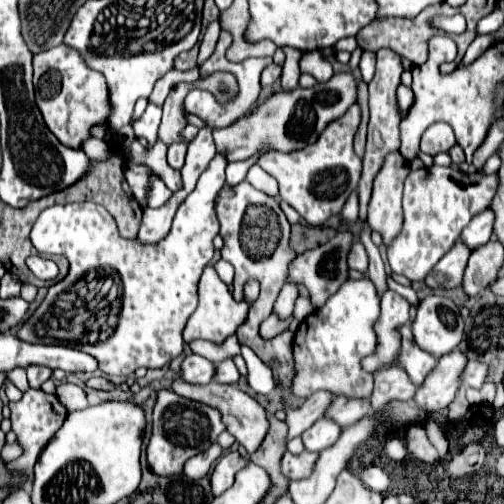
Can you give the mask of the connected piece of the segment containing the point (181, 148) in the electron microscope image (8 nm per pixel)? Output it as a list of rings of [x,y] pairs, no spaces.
[[[171,145],[169,151],[167,151],[167,163],[173,169],[181,169],[183,159],[185,159],[185,151],[187,151],[187,145]]]

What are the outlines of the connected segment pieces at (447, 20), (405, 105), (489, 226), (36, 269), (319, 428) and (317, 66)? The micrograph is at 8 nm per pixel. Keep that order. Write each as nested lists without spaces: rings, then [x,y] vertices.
[[[456,14],[455,17],[443,17],[443,15],[437,15],[431,19],[431,25],[435,29],[441,29],[447,34],[461,34],[466,29],[466,20],[461,17],[461,14]]]
[[[401,84],[397,89],[397,102],[401,110],[408,111],[414,103],[412,89]]]
[[[491,209],[479,213],[475,219],[471,219],[471,225],[463,229],[461,241],[467,243],[471,249],[485,245],[493,235],[493,223],[495,223],[495,213],[491,213]]]
[[[39,255],[29,257],[27,259],[27,267],[33,271],[35,277],[39,277],[43,281],[55,279],[59,275],[59,267],[51,259],[45,259],[45,257],[39,257]]]
[[[321,417],[319,421],[315,421],[315,425],[311,425],[311,429],[307,429],[301,439],[305,443],[307,451],[321,451],[331,447],[339,435],[341,435],[341,427],[335,425],[335,421],[331,421],[329,417]]]
[[[311,51],[305,55],[303,59],[303,71],[311,73],[319,83],[329,81],[333,77],[333,67],[329,65],[329,61],[325,57],[319,55],[319,51]]]

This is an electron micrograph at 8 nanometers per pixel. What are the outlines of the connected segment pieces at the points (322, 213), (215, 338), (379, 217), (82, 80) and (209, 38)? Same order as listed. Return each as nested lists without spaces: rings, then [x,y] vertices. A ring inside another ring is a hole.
[[[351,105],[339,121],[331,121],[323,135],[313,145],[291,153],[265,153],[259,157],[259,167],[279,183],[279,195],[287,201],[309,225],[323,225],[333,215],[339,215],[347,197],[357,189],[361,177],[361,159],[353,151],[353,137],[361,123],[359,105]]]
[[[207,265],[203,271],[203,277],[199,281],[199,307],[189,317],[187,327],[183,331],[183,339],[185,339],[185,343],[191,343],[195,339],[207,339],[213,343],[221,343],[229,335],[235,333],[235,329],[243,323],[245,317],[247,317],[247,307],[243,303],[237,303],[231,297],[227,285],[217,277],[215,269],[211,265]]]
[[[393,153],[391,157],[387,157],[383,169],[375,177],[367,225],[371,227],[371,231],[381,233],[385,247],[389,247],[403,229],[401,195],[407,173],[409,163],[401,153]]]
[[[67,45],[47,49],[33,57],[33,83],[37,89],[37,105],[51,133],[67,147],[81,147],[89,137],[89,129],[107,121],[107,85],[103,73],[91,69],[79,51]]]
[[[211,23],[205,31],[205,37],[201,41],[201,49],[198,53],[198,66],[203,61],[207,61],[207,57],[211,57],[211,51],[215,51],[215,45],[217,45],[217,39],[219,39],[219,33],[221,33],[221,27],[217,27],[217,23]]]

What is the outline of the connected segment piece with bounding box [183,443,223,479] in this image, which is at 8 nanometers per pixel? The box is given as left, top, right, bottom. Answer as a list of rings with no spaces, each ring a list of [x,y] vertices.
[[[215,443],[215,445],[211,445],[205,453],[199,453],[199,455],[195,455],[195,457],[191,457],[187,463],[185,463],[185,475],[187,477],[191,477],[191,479],[201,479],[201,477],[205,477],[209,471],[211,471],[211,465],[221,457],[221,453],[223,453],[223,449]]]

